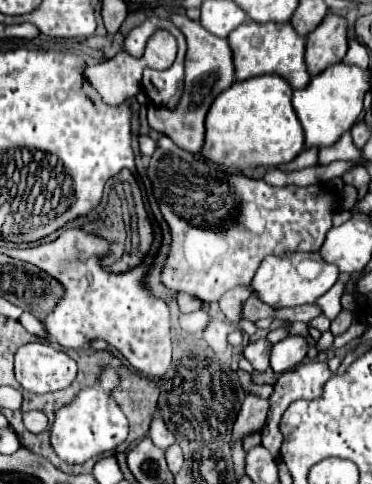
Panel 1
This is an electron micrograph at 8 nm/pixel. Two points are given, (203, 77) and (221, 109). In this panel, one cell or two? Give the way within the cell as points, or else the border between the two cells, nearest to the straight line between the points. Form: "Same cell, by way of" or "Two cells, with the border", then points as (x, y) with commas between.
Two cells, with the border (200, 154), (204, 149), (205, 119), (210, 106), (222, 92), (225, 92), (236, 81)

